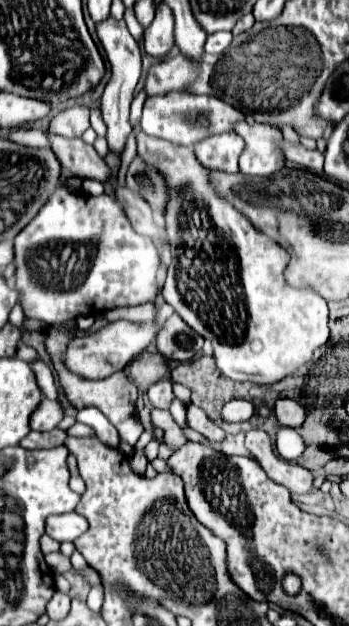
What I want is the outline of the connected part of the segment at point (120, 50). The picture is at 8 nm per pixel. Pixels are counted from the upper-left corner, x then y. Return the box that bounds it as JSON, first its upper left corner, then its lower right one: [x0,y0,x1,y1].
[97,17,141,157]

